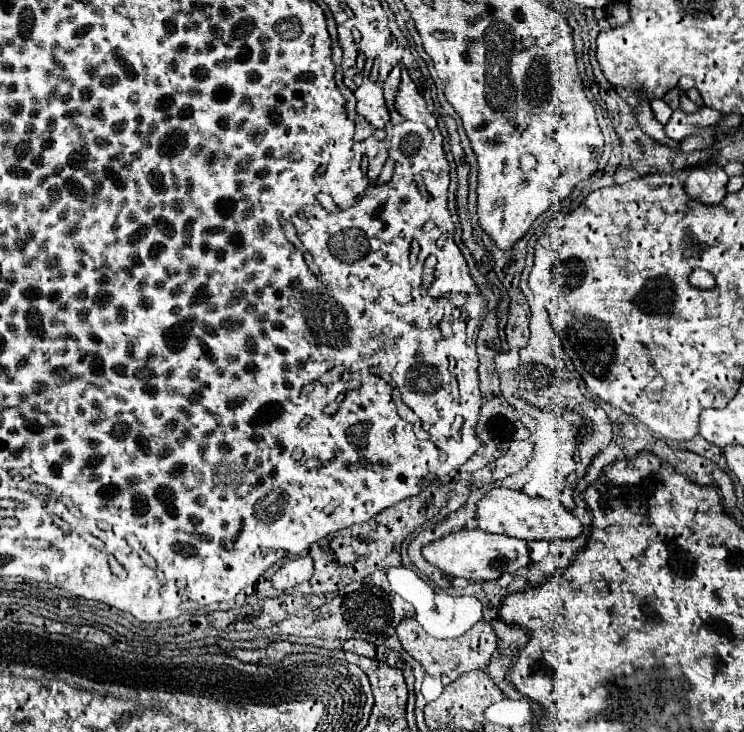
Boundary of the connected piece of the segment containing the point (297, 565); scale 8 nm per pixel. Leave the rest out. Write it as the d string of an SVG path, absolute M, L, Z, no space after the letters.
M308 555L304 557L298 557L298 559L292 559L292 561L286 561L272 577L272 585L276 589L290 589L298 583L304 583L308 581L310 577L314 575L314 563Z

